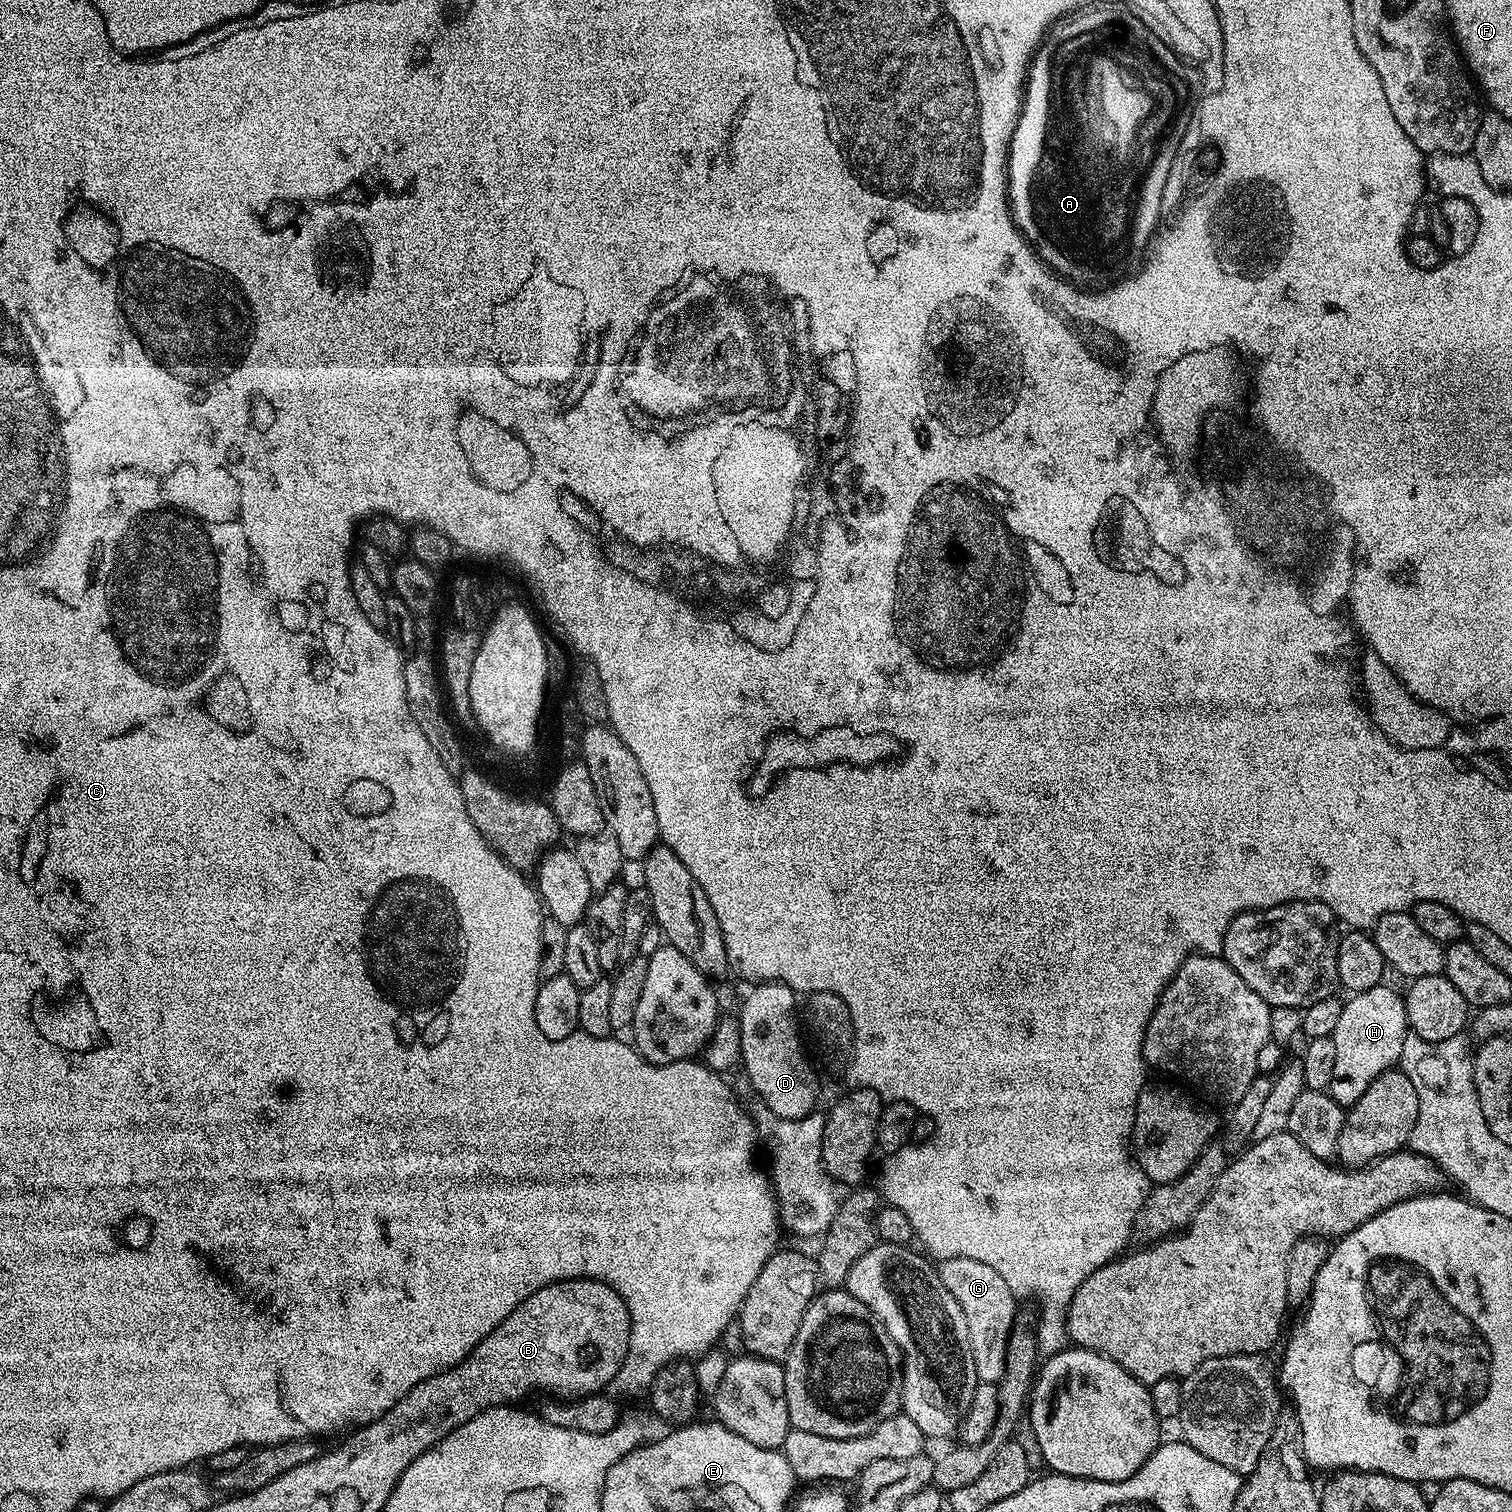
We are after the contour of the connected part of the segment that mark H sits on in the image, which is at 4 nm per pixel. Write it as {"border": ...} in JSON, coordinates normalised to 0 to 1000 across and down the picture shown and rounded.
{"border":[[[913,649],[911,653],[892,658],[889,661],[888,673],[885,673],[885,679],[882,679],[880,685],[885,700],[882,702],[882,713],[880,713],[880,718],[877,721],[878,724],[890,731],[897,730],[898,726],[901,726],[901,724],[906,721],[906,716],[909,716],[909,713],[911,713],[915,709],[921,708],[925,704],[927,689],[932,683],[929,659],[925,655],[923,657],[922,654],[917,653],[917,650]]]}

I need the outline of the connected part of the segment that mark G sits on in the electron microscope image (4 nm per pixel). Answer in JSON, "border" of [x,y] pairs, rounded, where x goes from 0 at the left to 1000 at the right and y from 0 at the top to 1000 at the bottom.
{"border":[[[628,832],[618,837],[623,851],[631,856],[631,861],[639,872],[639,880],[642,882],[642,893],[644,898],[646,912],[649,915],[659,915],[663,911],[665,903],[665,892],[669,884],[673,860],[671,854],[665,851],[660,840],[652,837],[652,835],[644,835],[644,832]]]}

